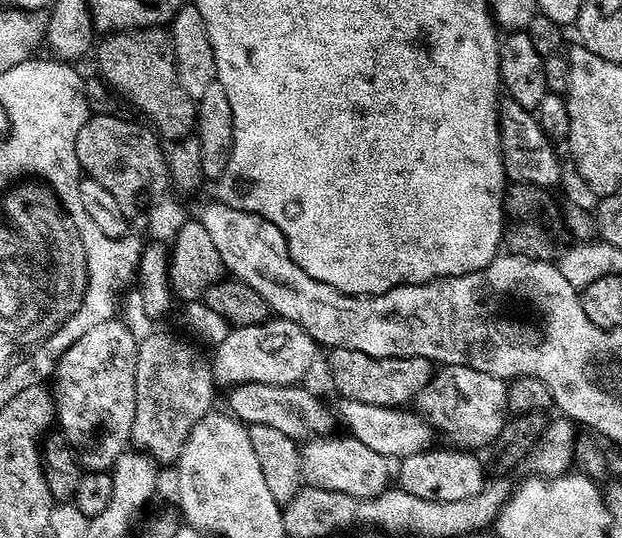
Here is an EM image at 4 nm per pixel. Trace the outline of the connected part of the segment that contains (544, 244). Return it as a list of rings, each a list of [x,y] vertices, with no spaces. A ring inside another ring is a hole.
[[[511,183],[503,197],[503,243],[512,255],[552,262],[569,246],[569,232],[564,212],[546,187],[528,183]]]

